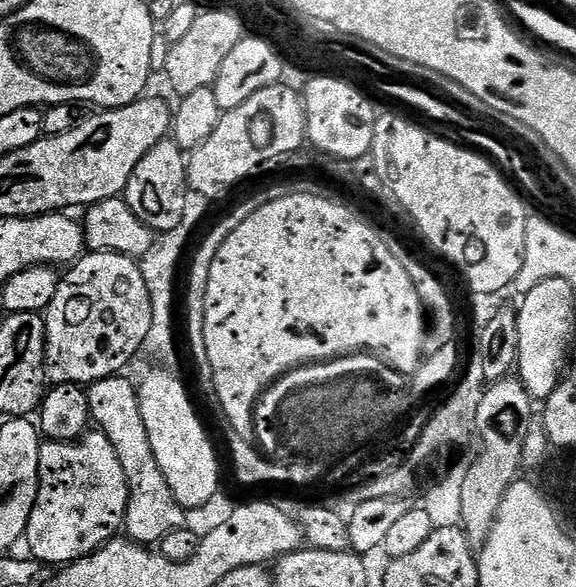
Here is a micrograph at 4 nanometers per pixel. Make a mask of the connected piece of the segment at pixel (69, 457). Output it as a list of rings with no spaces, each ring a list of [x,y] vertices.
[[[88,432],[83,437],[73,441],[51,441],[44,440],[40,444],[40,455],[38,456],[38,472],[40,473],[40,483],[38,484],[38,500],[34,500],[34,512],[30,512],[28,521],[28,542],[27,553],[41,564],[47,564],[52,568],[60,568],[69,562],[77,562],[79,558],[85,558],[87,554],[93,554],[96,550],[101,550],[111,538],[117,537],[124,530],[124,517],[128,507],[128,485],[126,484],[126,472],[122,472],[122,460],[118,460],[118,452],[114,450],[114,444],[107,436],[101,432]]]

